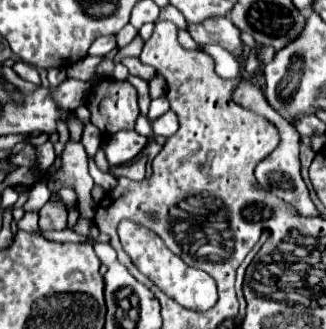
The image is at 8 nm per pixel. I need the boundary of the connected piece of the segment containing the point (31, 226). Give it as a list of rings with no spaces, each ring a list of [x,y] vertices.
[[[26,212],[23,218],[17,222],[17,227],[27,232],[36,232],[39,230],[38,220],[38,212]]]

